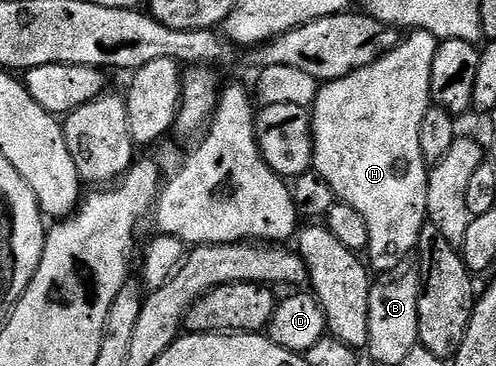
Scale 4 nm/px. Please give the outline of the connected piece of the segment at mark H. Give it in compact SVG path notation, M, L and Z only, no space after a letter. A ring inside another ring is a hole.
M410 30L397 48L379 61L324 84L311 108L312 170L331 185L340 202L351 205L351 209L359 209L367 224L367 263L374 272L396 272L402 266L400 263L416 252L421 230L429 217L427 185L430 168L423 157L423 149L419 149L419 125L423 125L423 113L427 113L431 105L431 65L435 61L438 42L431 33Z

